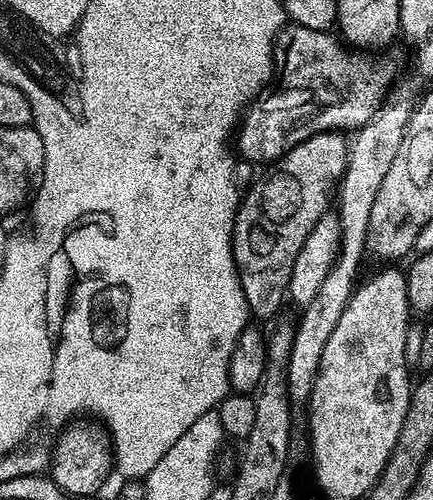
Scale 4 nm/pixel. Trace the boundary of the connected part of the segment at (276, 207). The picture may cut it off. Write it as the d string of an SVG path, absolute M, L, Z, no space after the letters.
M328 130L311 136L303 144L288 150L266 169L269 171L249 191L244 191L235 216L233 259L250 311L277 310L281 306L281 301L286 301L289 281L295 268L295 256L299 256L315 224L319 224L323 215L330 213L331 203L339 189L341 177L345 175L348 159L349 142L346 135Z

